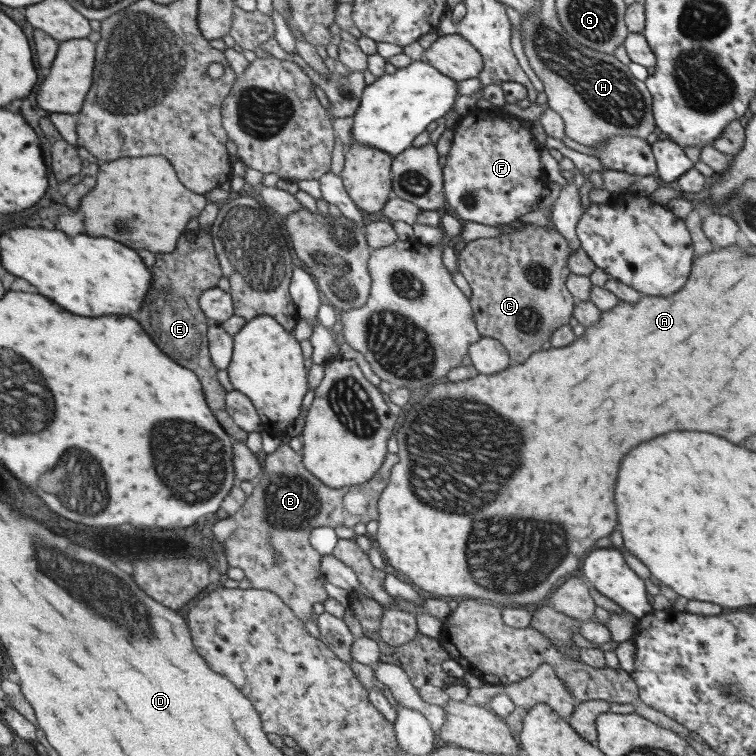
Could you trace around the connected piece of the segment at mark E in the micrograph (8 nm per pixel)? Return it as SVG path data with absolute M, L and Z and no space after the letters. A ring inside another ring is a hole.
M200 228L195 234L185 234L187 238L179 238L177 248L171 256L183 260L179 264L167 264L156 253L148 250L137 250L139 260L145 264L152 273L152 282L145 295L145 304L141 304L141 312L133 316L133 320L141 320L141 328L153 336L153 344L161 348L161 352L169 352L169 358L177 358L175 362L183 368L192 370L201 383L205 402L212 412L224 409L226 391L219 385L215 376L216 368L210 361L206 341L206 328L208 320L198 307L198 296L208 288L216 286L222 277L218 260L214 254L209 231ZM183 240L183 242L181 242ZM149 320L149 324L145 324Z

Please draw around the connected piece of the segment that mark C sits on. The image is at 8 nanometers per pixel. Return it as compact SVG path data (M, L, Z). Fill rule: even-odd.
M523 223L522 227L507 233L507 235L499 235L492 238L479 238L469 241L466 244L456 247L456 269L460 272L471 289L471 297L469 297L469 304L474 316L474 323L476 329L481 337L487 336L498 340L502 347L507 351L508 357L513 364L521 364L531 353L540 350L541 344L547 342L547 339L551 336L554 330L557 330L560 326L567 324L569 318L572 316L572 310L575 305L575 300L572 298L571 293L565 286L567 275L570 273L567 268L566 260L572 253L571 248L567 244L567 241L548 223L548 227L539 227L531 223Z

